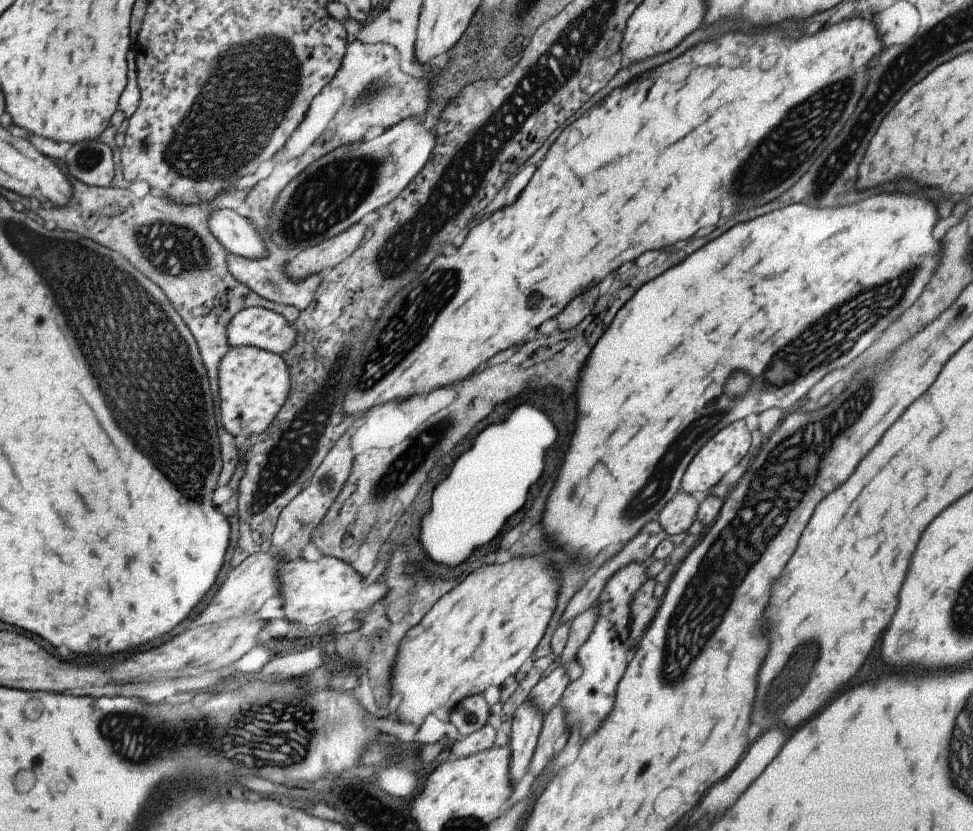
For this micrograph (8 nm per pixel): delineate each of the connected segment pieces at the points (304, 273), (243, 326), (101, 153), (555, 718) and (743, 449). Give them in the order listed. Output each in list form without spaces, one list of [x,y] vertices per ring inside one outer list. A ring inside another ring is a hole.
[[[358,223],[316,246],[300,250],[285,262],[285,273],[293,281],[326,273],[341,263],[360,244],[367,227]]]
[[[262,307],[239,310],[225,327],[230,347],[250,345],[281,354],[294,343],[296,331],[281,314]]]
[[[99,140],[76,142],[64,159],[70,174],[84,184],[94,187],[111,187],[115,176],[112,150]]]
[[[558,704],[543,718],[537,745],[528,767],[528,771],[535,778],[544,770],[547,764],[550,764],[548,758],[552,758],[554,753],[560,750],[565,735],[565,716],[563,708]]]
[[[740,419],[733,422],[722,429],[714,436],[712,442],[708,441],[693,459],[690,461],[686,472],[684,472],[681,480],[681,491],[691,495],[704,495],[712,487],[715,487],[722,480],[722,477],[742,460],[748,452],[751,443],[751,432],[746,427],[746,421]]]

